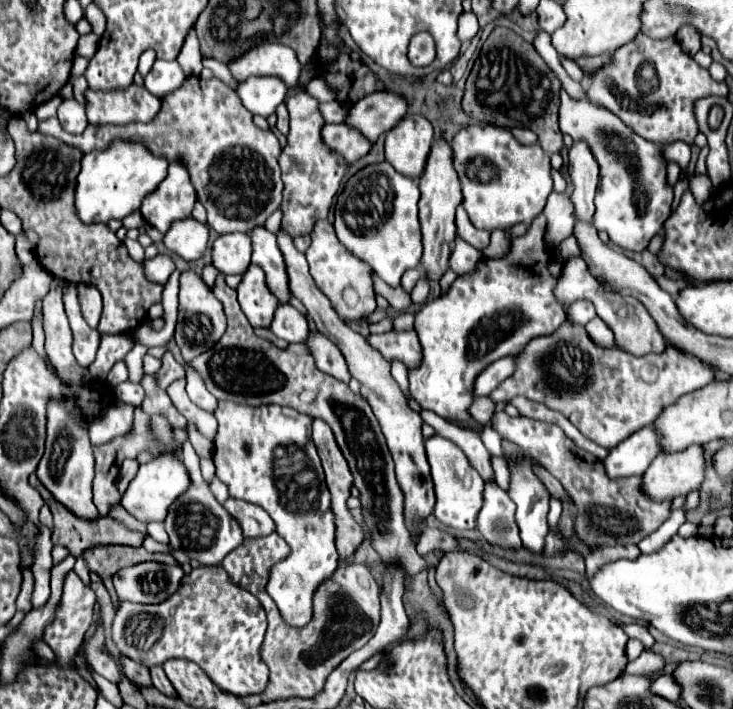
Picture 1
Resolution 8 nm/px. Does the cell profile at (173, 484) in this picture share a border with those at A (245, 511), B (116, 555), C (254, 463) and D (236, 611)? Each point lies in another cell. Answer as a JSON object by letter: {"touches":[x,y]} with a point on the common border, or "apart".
{"A":"apart","B":"apart","C":"apart","D":"apart"}

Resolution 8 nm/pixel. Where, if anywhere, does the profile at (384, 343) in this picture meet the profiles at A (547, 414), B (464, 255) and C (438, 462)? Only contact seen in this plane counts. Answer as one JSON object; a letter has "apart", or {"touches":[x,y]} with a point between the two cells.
{"A":"apart","B":"apart","C":"apart"}

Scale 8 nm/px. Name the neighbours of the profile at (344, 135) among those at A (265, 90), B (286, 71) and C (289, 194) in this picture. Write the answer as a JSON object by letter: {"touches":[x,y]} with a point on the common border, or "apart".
{"A":"apart","B":"apart","C":{"touches":[331,148]}}

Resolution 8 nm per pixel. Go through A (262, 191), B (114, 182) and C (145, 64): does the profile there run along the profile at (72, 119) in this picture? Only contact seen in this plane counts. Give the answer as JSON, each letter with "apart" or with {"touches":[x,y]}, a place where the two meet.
{"A":{"touches":[69,132]},"B":"apart","C":"apart"}

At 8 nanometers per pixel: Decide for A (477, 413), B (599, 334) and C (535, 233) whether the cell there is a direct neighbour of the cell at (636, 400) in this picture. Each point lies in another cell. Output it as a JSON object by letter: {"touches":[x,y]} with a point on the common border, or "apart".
{"A":{"touches":[492,400]},"B":{"touches":[594,341]},"C":{"touches":[539,336]}}

